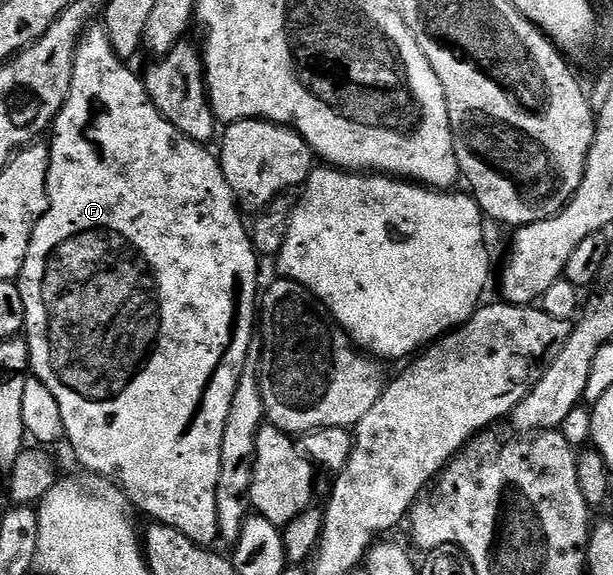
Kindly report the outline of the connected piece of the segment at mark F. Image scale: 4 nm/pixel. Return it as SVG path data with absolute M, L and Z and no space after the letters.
M93 24L86 29L81 36L81 43L77 45L75 52L75 64L73 65L73 75L71 76L71 92L67 92L67 100L63 108L58 112L57 117L51 127L51 134L54 134L53 142L48 143L49 148L49 171L47 172L47 192L49 193L49 207L39 220L35 232L31 236L31 248L27 248L27 260L21 269L19 285L23 292L23 308L27 308L25 317L25 328L23 337L29 344L29 368L32 377L39 379L43 385L47 386L51 395L55 396L55 401L59 404L60 415L63 418L63 428L65 429L64 437L69 440L69 446L73 449L73 454L89 469L90 475L104 478L121 487L125 492L126 498L134 507L137 506L143 513L154 523L170 526L183 536L187 536L199 546L206 548L214 545L218 541L217 533L217 505L215 504L215 492L219 488L219 460L221 459L221 449L223 448L223 428L227 424L227 416L231 412L231 400L235 396L235 388L239 384L242 372L247 369L245 362L249 358L249 345L255 342L255 323L259 318L259 286L257 290L257 262L259 255L253 249L253 239L251 237L250 227L244 222L242 211L237 204L236 196L231 192L231 184L227 184L227 176L223 176L220 157L216 153L209 151L208 145L191 140L175 128L155 108L155 104L149 98L149 93L145 91L145 84L140 73L136 74L132 70L132 65L127 64L126 59L121 58L111 44L107 36L104 25Z

